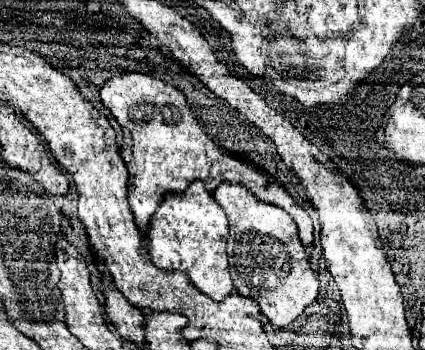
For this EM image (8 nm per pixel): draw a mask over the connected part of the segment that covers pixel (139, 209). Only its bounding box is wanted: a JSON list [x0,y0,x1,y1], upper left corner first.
[100,73,314,245]

